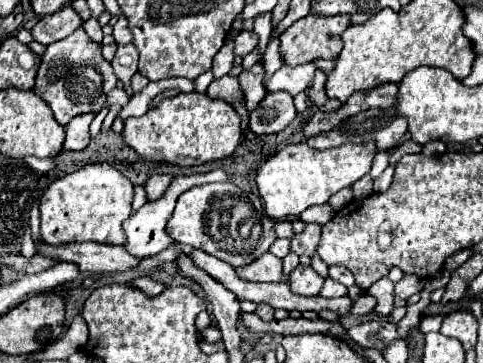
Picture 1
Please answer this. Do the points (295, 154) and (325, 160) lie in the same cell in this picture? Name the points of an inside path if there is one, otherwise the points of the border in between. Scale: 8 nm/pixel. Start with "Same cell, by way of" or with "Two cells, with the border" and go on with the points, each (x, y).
Same cell, by way of (309, 164)

